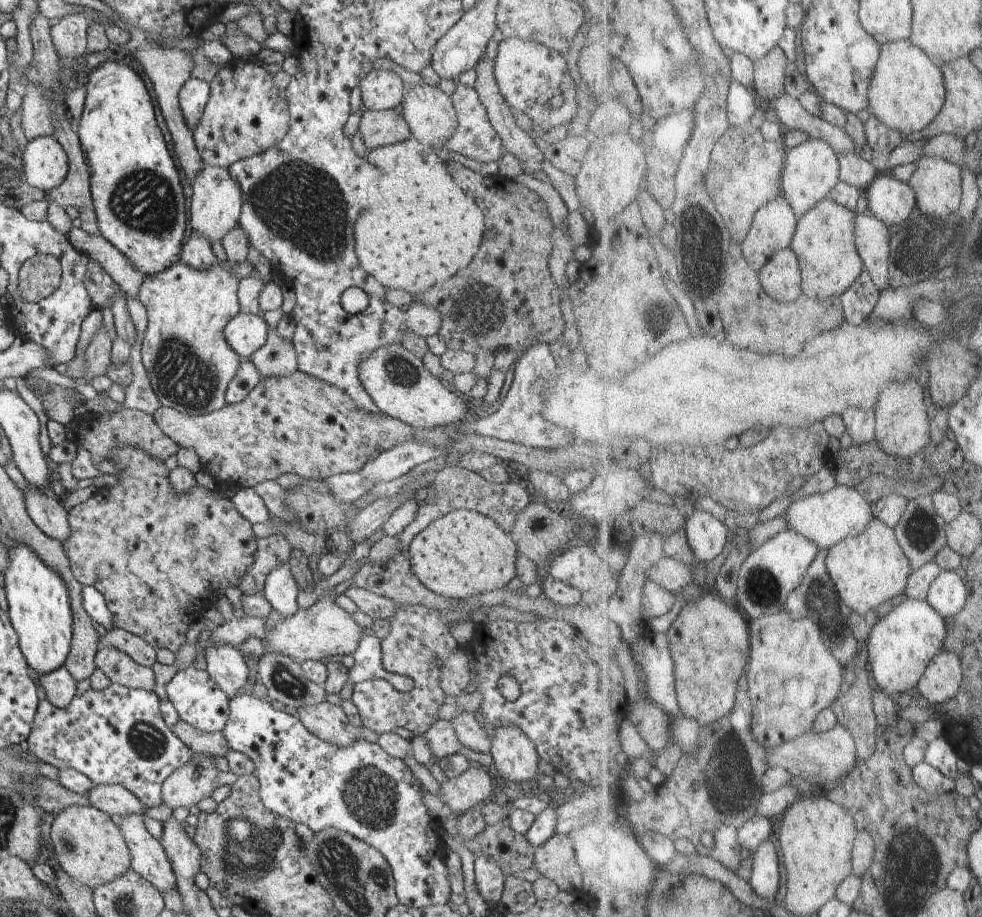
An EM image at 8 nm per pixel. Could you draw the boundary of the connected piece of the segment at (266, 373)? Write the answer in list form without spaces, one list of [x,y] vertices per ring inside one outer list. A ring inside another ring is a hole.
[[[269,326],[267,341],[249,358],[262,377],[290,375],[297,369],[297,354],[293,341],[278,336],[275,328]]]

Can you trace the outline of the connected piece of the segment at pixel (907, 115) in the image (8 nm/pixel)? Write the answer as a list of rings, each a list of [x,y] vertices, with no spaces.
[[[912,39],[885,43],[884,48],[871,88],[870,109],[882,122],[906,135],[922,132],[942,114],[949,98],[945,70]]]

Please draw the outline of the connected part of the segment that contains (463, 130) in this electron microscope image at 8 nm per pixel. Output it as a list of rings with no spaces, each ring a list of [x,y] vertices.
[[[459,82],[456,85],[457,89],[451,96],[451,100],[455,108],[454,111],[458,126],[456,126],[454,134],[446,142],[446,148],[449,151],[459,152],[464,156],[480,162],[498,162],[498,160],[502,159],[503,153],[506,152],[503,147],[503,140],[489,121],[486,109],[479,101],[476,90],[472,87],[466,87]]]

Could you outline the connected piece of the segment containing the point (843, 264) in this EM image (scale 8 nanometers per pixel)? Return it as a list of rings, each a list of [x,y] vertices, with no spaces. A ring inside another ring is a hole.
[[[828,198],[801,218],[793,247],[801,256],[806,295],[817,299],[844,295],[867,271],[857,243],[858,217],[854,209]]]

